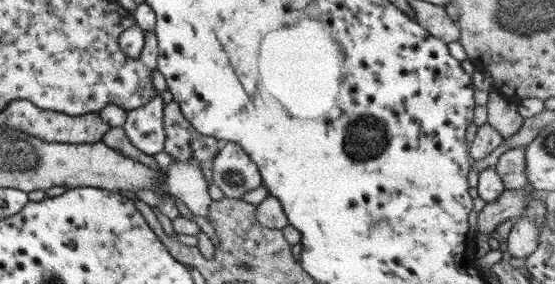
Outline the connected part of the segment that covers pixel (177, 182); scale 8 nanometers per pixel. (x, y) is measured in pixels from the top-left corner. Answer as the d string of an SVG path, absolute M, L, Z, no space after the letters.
M196 159L173 161L166 171L166 191L181 199L194 215L207 218L214 200L209 196L209 184L201 172L203 165Z

